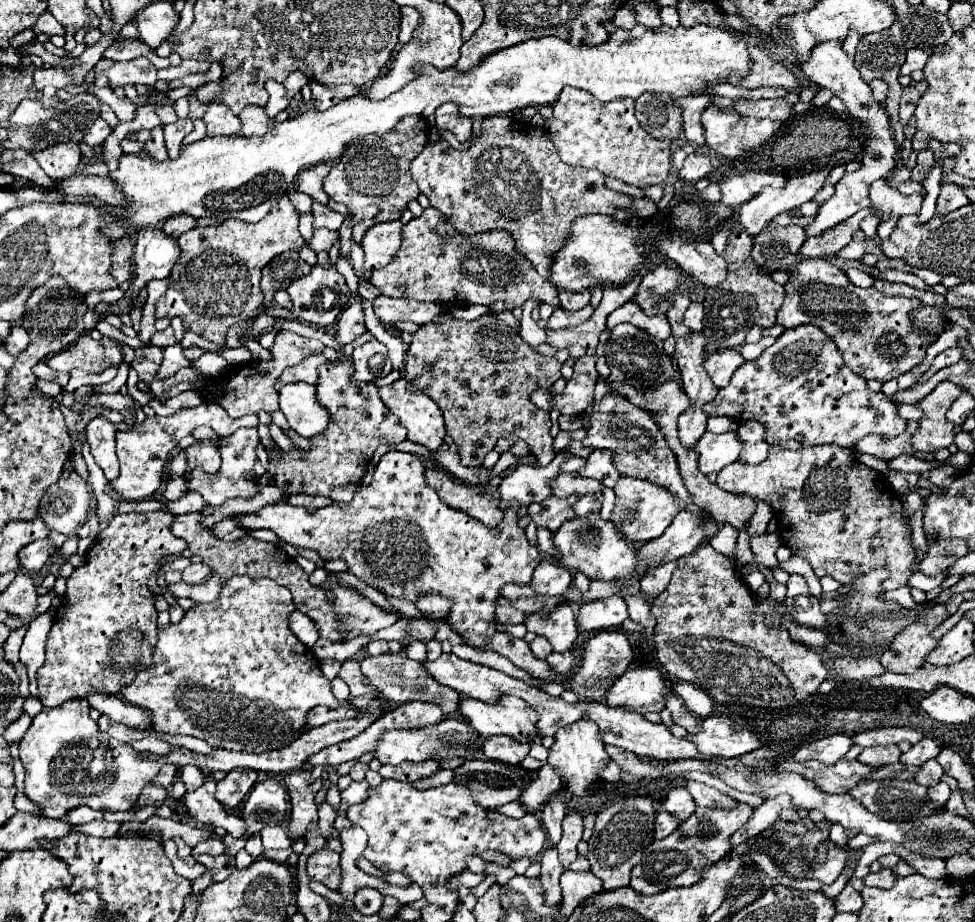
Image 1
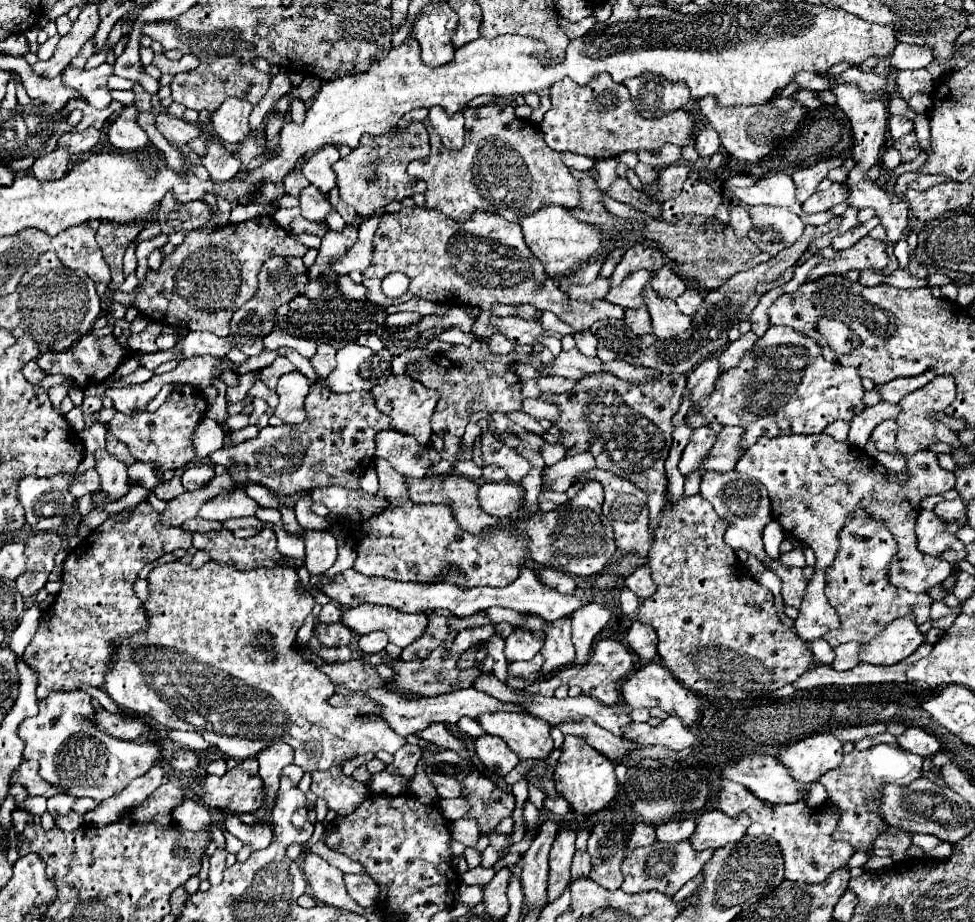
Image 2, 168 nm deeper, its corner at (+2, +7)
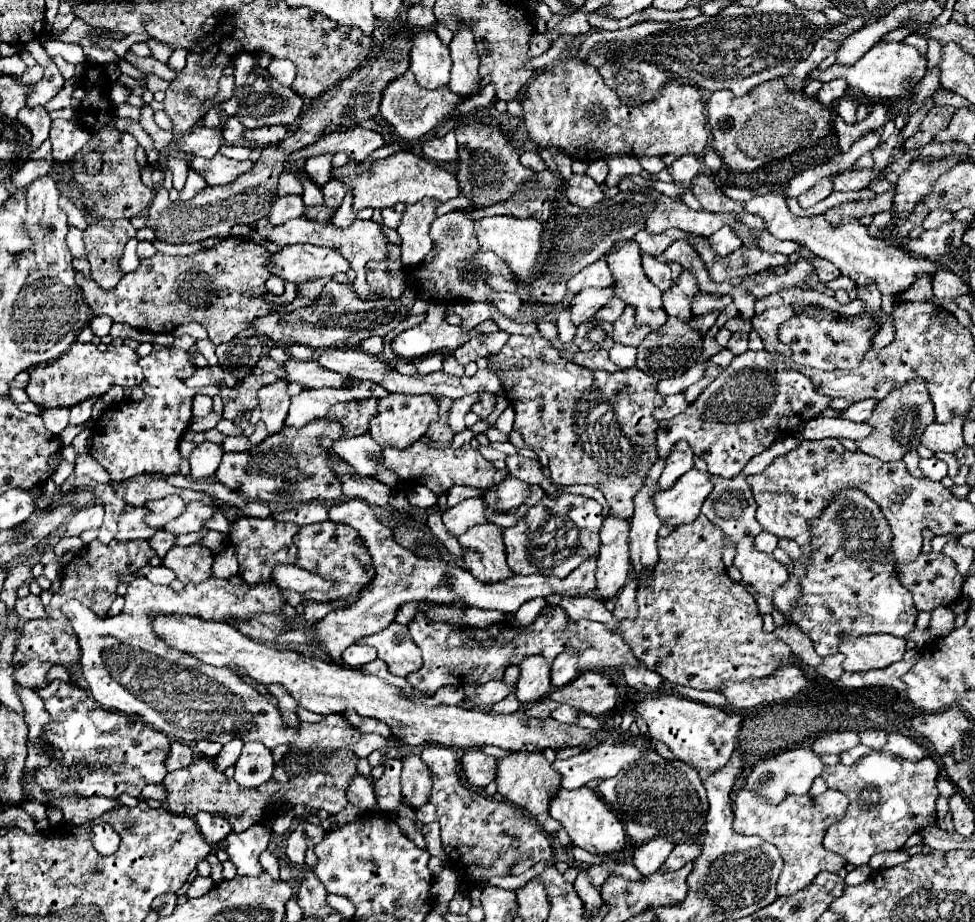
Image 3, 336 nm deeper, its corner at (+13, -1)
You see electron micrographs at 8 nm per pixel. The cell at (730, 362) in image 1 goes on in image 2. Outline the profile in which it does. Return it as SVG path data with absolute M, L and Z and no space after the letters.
M718 356L704 358L704 362L700 362L696 368L690 370L684 394L690 396L692 400L700 400L700 398L708 396L714 390L718 376L720 376L720 360L718 360Z

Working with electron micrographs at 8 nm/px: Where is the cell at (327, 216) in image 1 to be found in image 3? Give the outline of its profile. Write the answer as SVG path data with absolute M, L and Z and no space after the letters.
M283 196L283 198L277 198L275 204L271 206L269 210L269 222L271 224L281 224L281 222L287 222L291 218L299 218L303 216L303 198L301 196Z

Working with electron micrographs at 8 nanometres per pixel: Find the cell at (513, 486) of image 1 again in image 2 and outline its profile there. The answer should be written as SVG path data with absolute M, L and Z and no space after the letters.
M484 482L478 500L484 512L498 516L498 518L508 518L514 510L520 508L524 496L524 488L516 482Z

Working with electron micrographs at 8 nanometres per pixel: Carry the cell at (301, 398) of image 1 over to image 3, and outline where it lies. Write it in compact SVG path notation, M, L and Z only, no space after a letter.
M279 380L271 386L265 386L257 392L261 420L267 426L269 434L277 434L283 428L285 414L289 410L289 396L287 396L287 382Z

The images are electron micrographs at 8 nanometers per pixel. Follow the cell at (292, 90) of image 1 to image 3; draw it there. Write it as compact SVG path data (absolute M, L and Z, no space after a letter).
M229 118L227 120L227 126L225 126L225 130L223 130L223 138L225 138L225 142L227 144L231 144L231 146L241 146L243 144L243 132L245 132L247 128L241 124L241 122L237 122L237 118Z

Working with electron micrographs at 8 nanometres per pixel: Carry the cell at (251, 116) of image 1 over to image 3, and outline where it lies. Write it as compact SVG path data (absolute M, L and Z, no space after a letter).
M227 116L223 118L223 124L219 128L205 128L197 126L189 134L183 134L175 142L175 150L185 152L189 156L203 156L203 158L213 158L219 150L219 140L221 140L221 128L225 126Z

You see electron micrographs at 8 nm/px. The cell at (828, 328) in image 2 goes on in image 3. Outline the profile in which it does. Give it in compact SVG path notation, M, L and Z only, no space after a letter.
M861 286L857 290L859 300L863 302L863 310L855 320L845 320L843 316L833 316L829 310L821 310L819 316L811 316L805 310L797 310L789 322L781 324L779 338L783 344L791 348L791 360L801 366L821 368L821 370L837 370L837 368L855 368L859 366L863 354L869 350L871 338L877 334L877 316L881 314L881 294L877 294L875 286Z

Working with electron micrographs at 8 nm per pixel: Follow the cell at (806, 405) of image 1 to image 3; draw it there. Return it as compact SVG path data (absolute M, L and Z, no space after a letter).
M747 350L745 354L739 354L733 358L729 368L725 368L719 378L679 416L661 420L657 428L657 456L667 458L671 448L679 442L685 440L693 448L697 456L701 456L707 466L709 474L721 476L721 478L735 478L741 474L743 466L763 450L767 450L775 440L789 436L791 428L795 424L801 424L809 418L817 418L823 410L829 408L831 398L819 396L817 390L813 388L813 382L803 376L801 372L787 372L787 366L783 362L781 354L769 354L765 350L761 352L751 352Z

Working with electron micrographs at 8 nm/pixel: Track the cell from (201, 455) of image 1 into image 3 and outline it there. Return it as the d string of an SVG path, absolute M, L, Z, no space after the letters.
M167 496L161 500L149 500L145 504L149 514L145 516L145 524L153 528L161 528L169 520L177 518L185 510L185 502L179 496Z

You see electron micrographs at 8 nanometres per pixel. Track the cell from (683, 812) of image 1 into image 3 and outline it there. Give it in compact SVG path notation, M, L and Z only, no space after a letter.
M653 838L635 850L633 864L643 876L649 876L659 870L659 866L667 860L667 856L671 854L673 848L675 848L675 844L669 842L667 838Z

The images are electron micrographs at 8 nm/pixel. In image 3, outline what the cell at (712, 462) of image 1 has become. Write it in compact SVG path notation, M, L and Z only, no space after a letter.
M679 442L667 456L665 470L659 478L659 490L669 490L691 468L693 468L693 450L687 442Z

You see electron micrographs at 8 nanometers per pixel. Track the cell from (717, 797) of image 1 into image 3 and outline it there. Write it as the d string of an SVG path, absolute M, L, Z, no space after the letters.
M829 788L825 794L811 798L811 796L789 796L781 804L771 806L763 798L757 798L749 790L739 790L733 804L733 830L739 834L759 834L763 840L771 842L781 850L783 858L783 872L777 880L777 892L779 896L791 896L797 890L809 886L813 878L827 870L827 872L839 872L845 866L845 860L839 854L833 854L823 848L823 836L827 828L835 822L839 822L845 816L845 810L849 806L849 800L839 790Z

